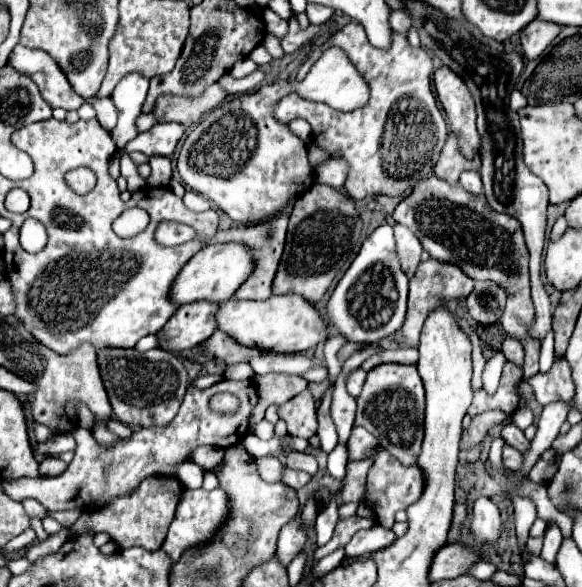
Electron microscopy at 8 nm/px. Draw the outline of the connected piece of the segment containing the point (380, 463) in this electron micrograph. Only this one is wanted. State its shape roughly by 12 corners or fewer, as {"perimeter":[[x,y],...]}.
{"perimeter":[[386,450],[368,472],[364,504],[384,528],[422,496],[418,464],[404,466]]}

